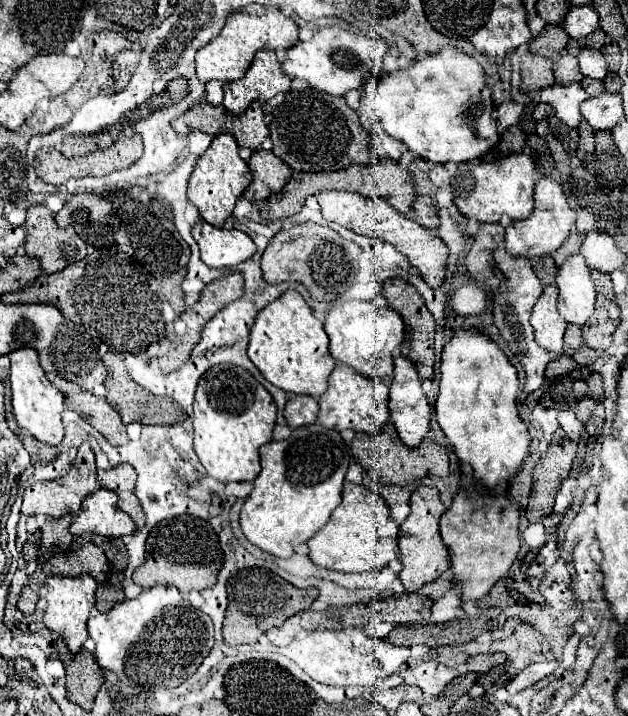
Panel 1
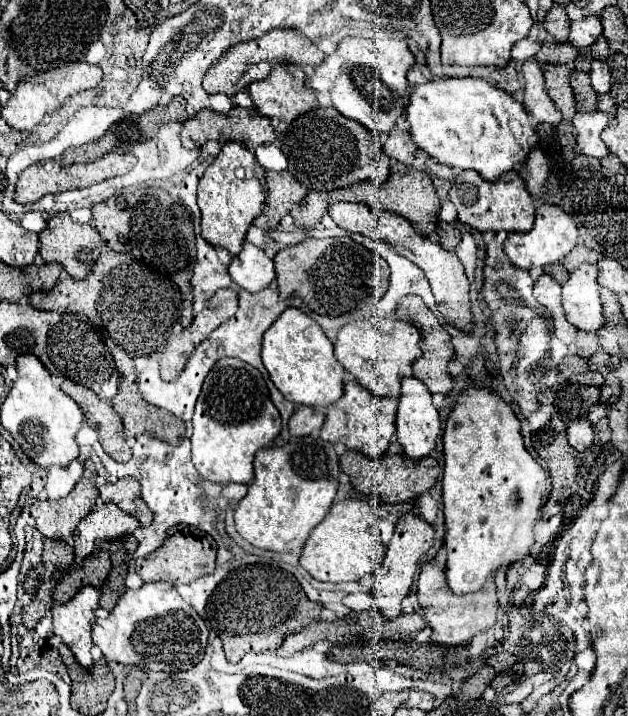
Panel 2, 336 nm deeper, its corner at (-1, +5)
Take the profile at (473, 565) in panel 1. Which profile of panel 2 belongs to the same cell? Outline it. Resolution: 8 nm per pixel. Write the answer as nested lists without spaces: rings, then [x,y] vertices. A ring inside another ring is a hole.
[[[426,563],[418,577],[418,601],[424,609],[424,619],[428,627],[432,629],[430,643],[444,645],[444,647],[458,647],[468,645],[470,639],[478,633],[488,631],[496,623],[498,613],[498,597],[496,597],[496,585],[494,575],[484,583],[484,589],[474,595],[454,595],[446,583],[444,569],[438,569],[434,563]]]

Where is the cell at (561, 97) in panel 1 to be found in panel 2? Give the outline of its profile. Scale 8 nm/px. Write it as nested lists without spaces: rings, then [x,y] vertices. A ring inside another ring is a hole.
[[[602,111],[576,113],[572,123],[578,131],[578,153],[590,155],[596,159],[602,159],[610,153],[608,147],[604,145],[604,141],[600,139],[600,133],[608,127],[608,121],[610,121],[610,117]]]

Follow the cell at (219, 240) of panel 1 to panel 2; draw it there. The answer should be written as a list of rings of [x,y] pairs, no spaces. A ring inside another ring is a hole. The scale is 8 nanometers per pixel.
[[[244,243],[240,255],[236,255],[228,267],[232,281],[246,289],[248,293],[258,293],[262,289],[266,289],[276,273],[274,273],[274,263],[270,257],[266,257],[266,253],[258,247],[254,247],[252,243]]]

